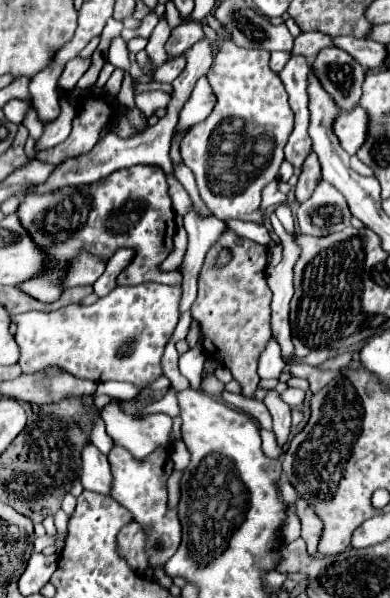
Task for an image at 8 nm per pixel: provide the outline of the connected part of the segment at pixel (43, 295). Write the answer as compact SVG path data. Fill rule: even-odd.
M51 271L51 273L47 273L47 275L43 275L41 281L39 281L39 277L37 277L37 279L31 279L31 281L27 281L27 283L21 283L19 289L23 289L27 295L35 297L37 301L53 303L53 301L57 301L59 295L61 295L61 287L59 287L59 283L55 283L55 281L59 281L59 279L53 279L53 271Z

